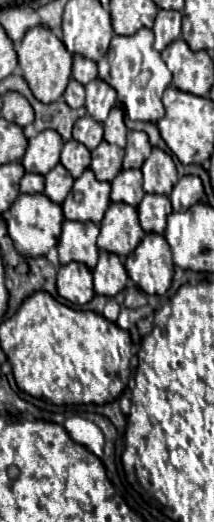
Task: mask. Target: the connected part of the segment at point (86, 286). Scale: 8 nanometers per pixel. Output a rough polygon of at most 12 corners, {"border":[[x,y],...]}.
{"border":[[79,262],[61,266],[57,292],[71,304],[95,296],[91,270]]}

